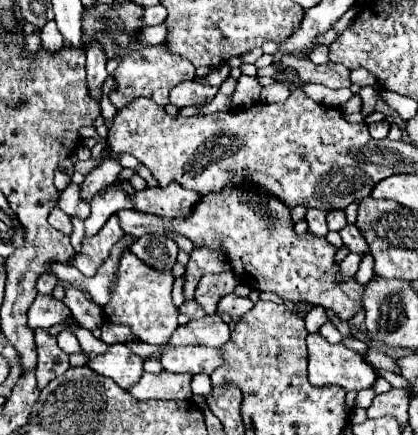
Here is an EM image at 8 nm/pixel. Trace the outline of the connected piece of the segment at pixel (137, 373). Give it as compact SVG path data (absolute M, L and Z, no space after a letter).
M123 343L111 345L105 355L97 355L87 365L99 375L111 377L123 389L133 387L143 375L143 359L131 353Z

